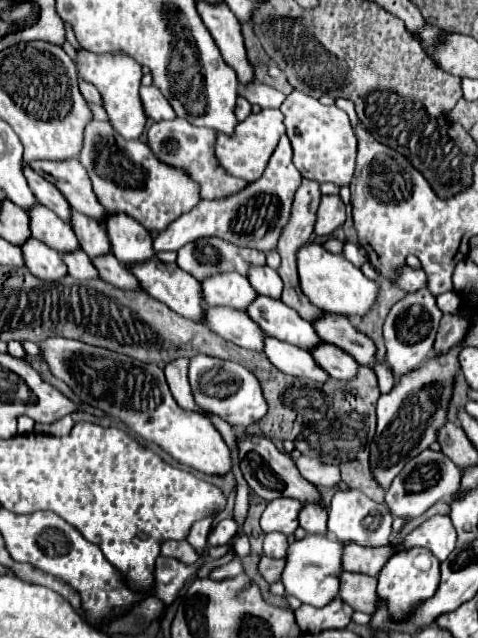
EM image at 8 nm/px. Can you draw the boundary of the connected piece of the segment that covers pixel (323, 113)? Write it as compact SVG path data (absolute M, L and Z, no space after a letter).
M293 91L283 101L281 113L285 117L287 137L293 145L293 165L299 173L317 183L335 183L337 187L349 185L355 173L357 137L345 111L337 105L323 105L315 97Z

